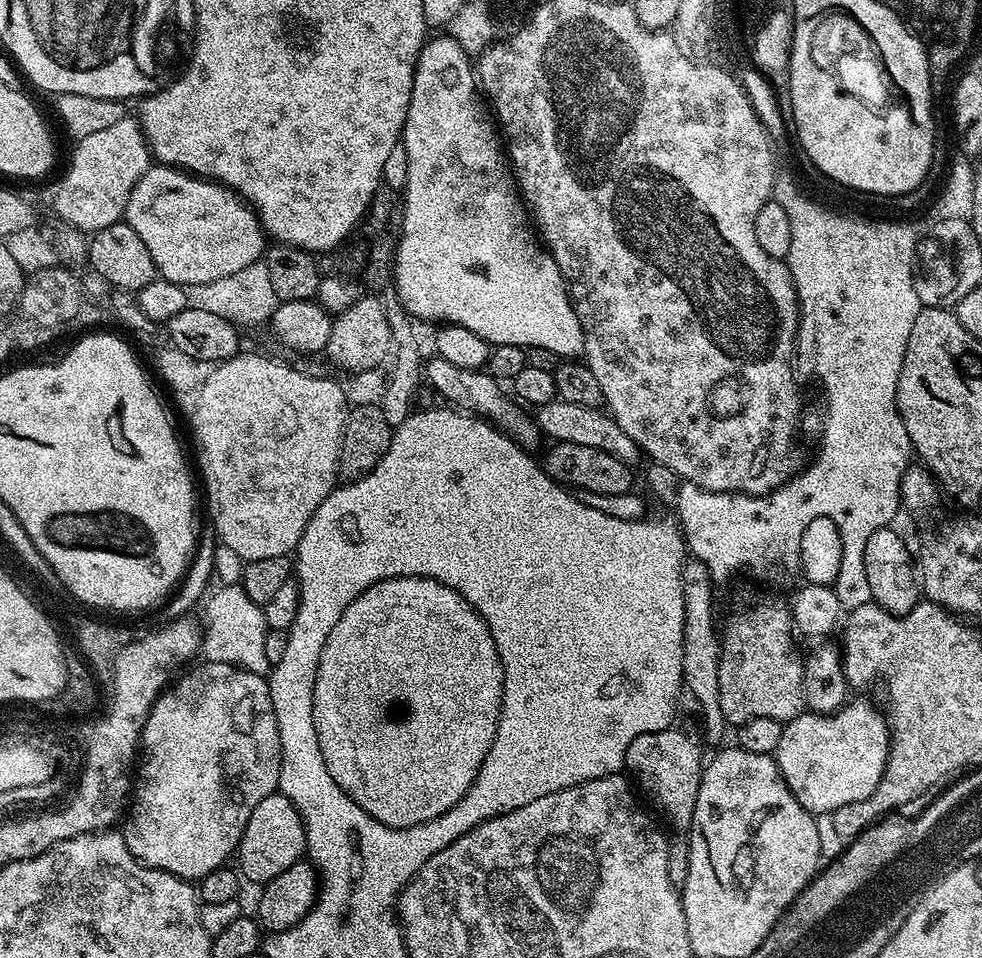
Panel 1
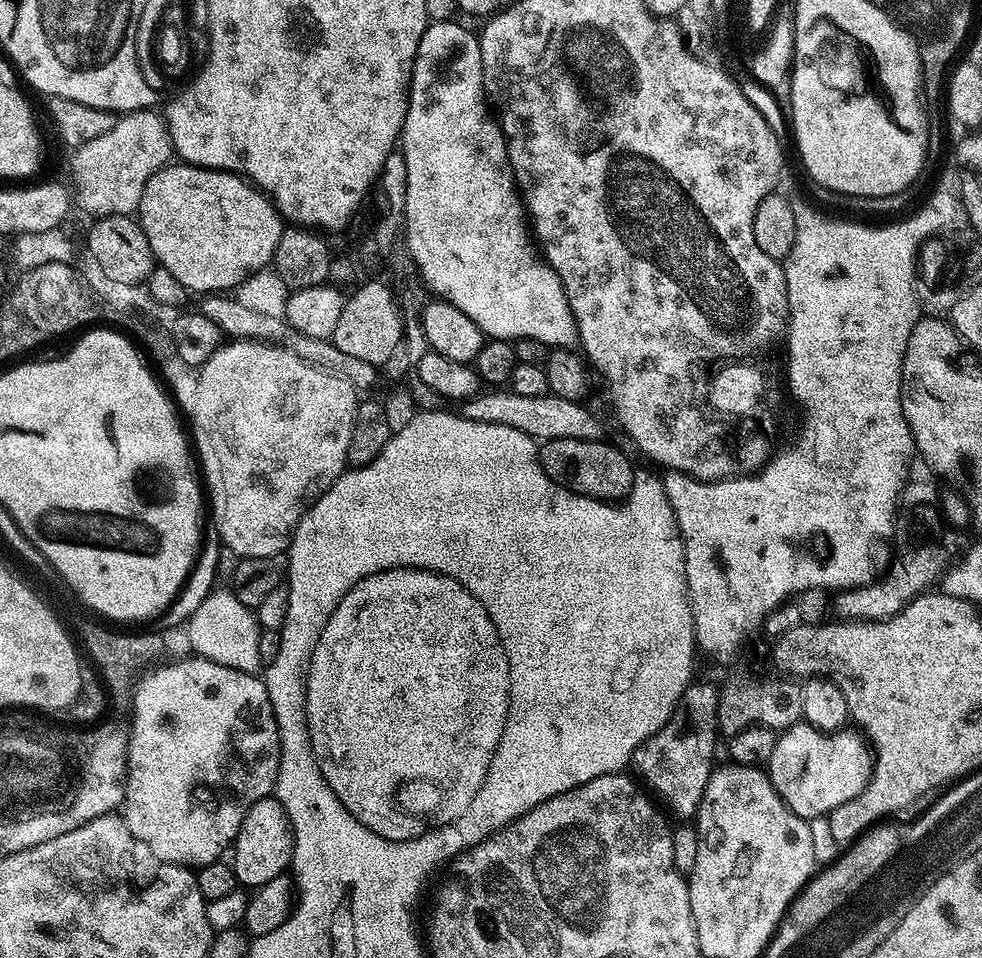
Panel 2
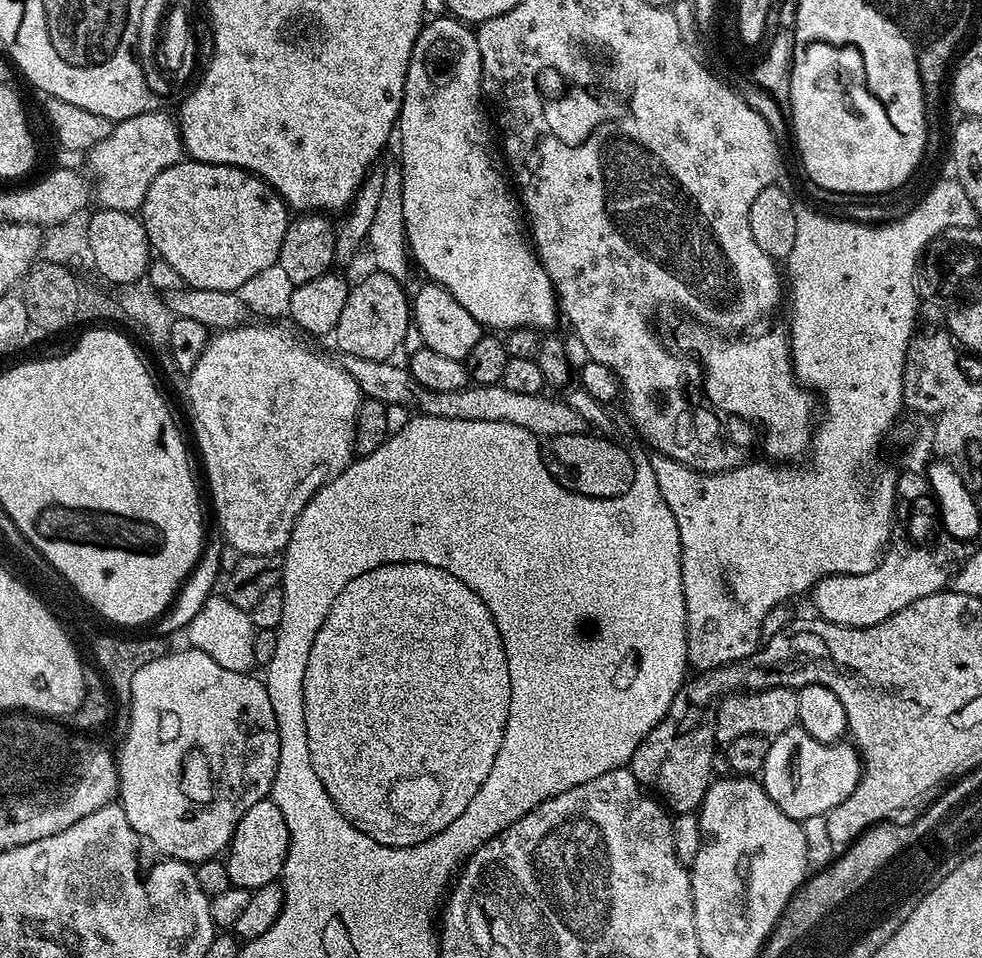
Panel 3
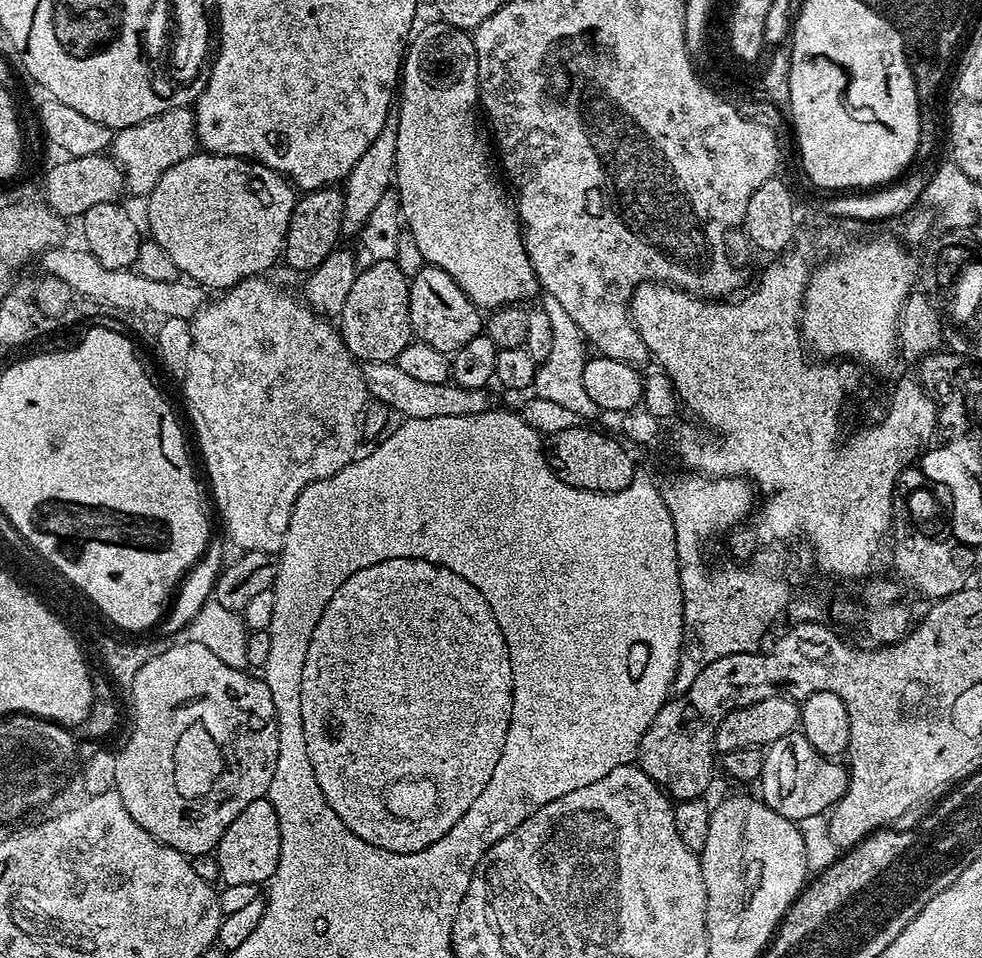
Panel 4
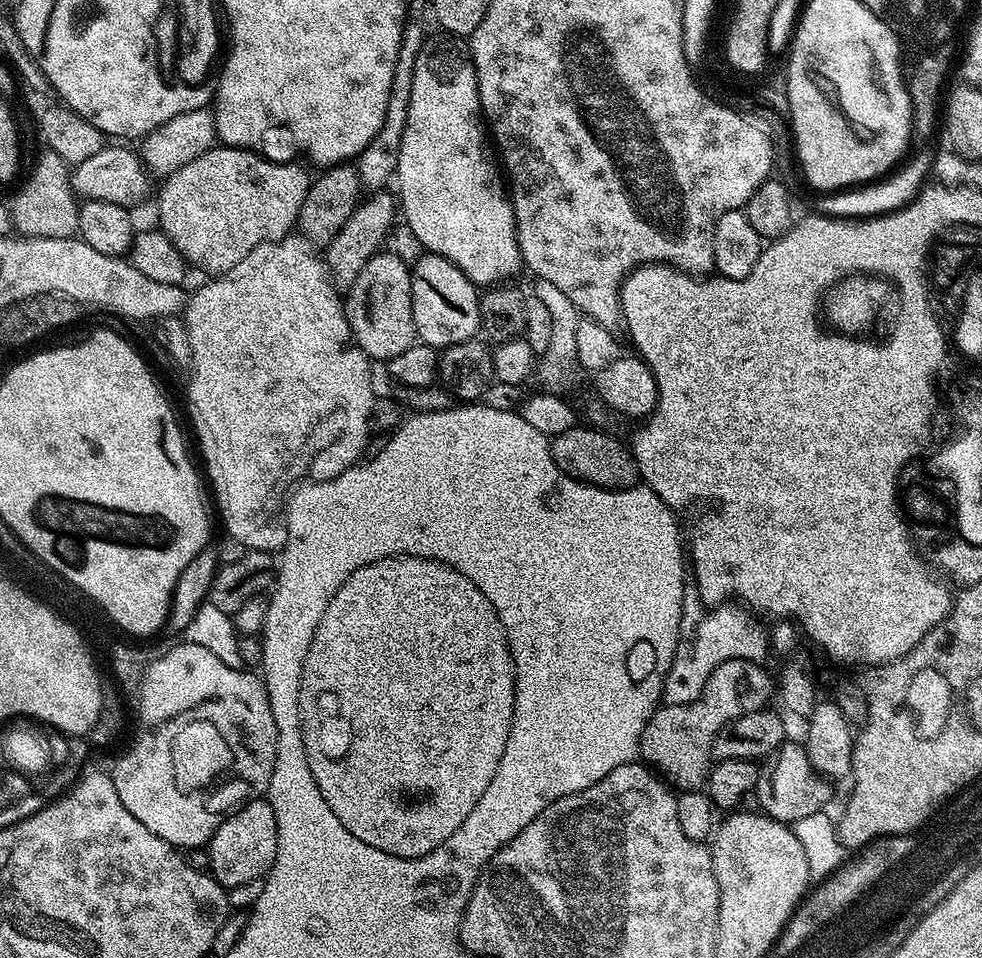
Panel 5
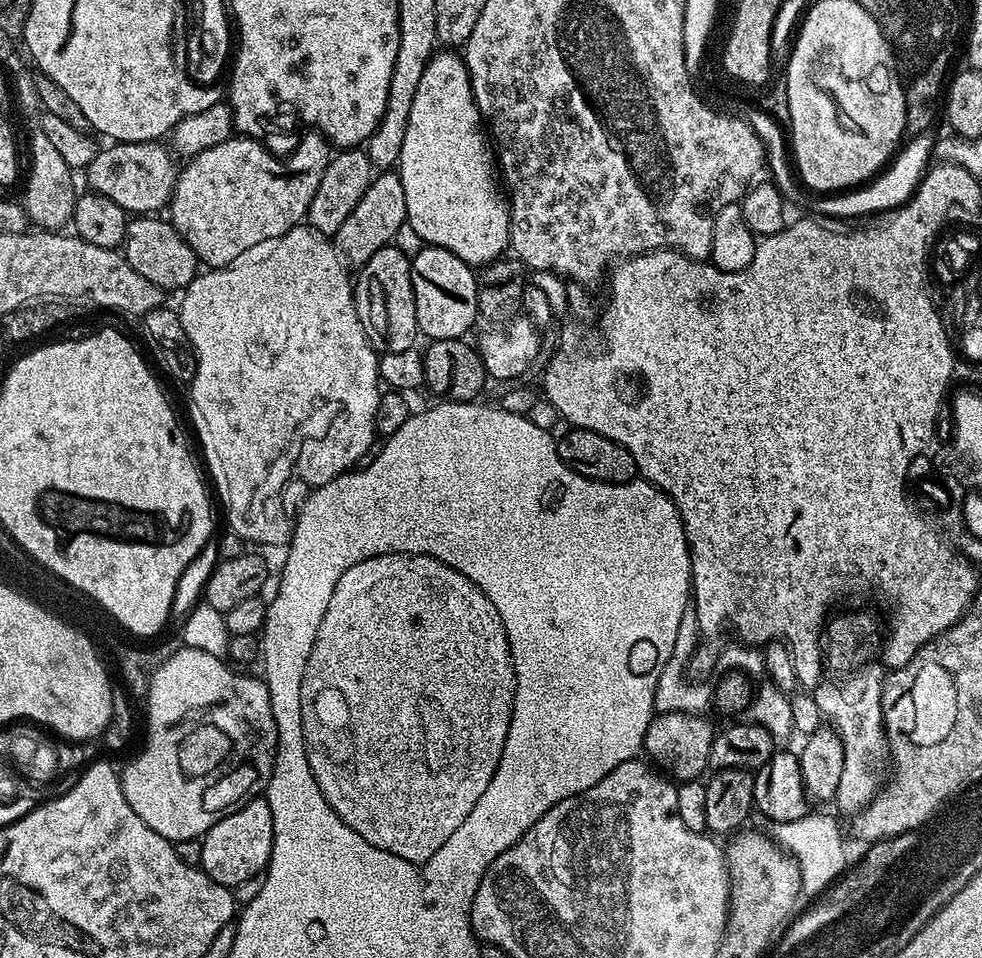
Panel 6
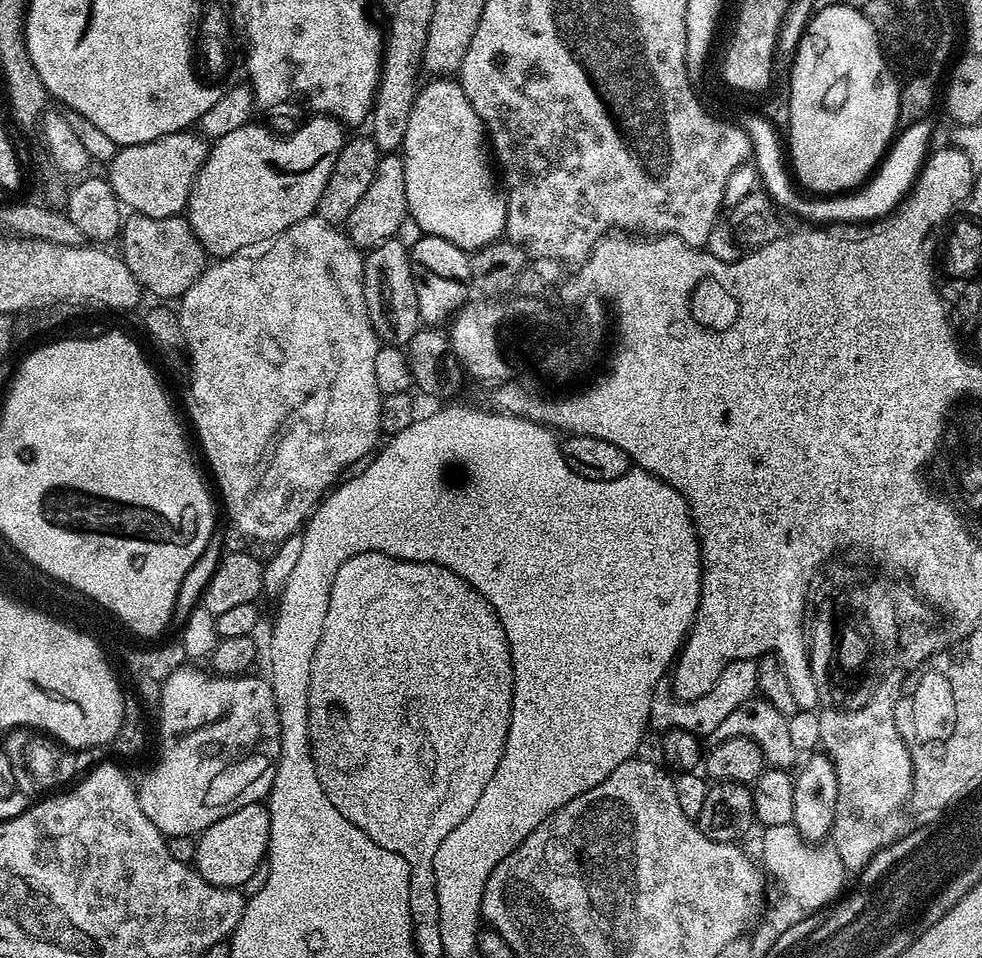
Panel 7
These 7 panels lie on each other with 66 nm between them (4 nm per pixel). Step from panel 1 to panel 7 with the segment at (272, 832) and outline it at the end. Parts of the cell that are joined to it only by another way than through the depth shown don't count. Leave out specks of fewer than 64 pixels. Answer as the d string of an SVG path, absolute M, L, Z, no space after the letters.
M263 803L242 806L242 810L226 814L226 818L214 822L205 832L199 833L194 867L207 884L239 889L258 865L266 860L269 838L270 814L267 807Z

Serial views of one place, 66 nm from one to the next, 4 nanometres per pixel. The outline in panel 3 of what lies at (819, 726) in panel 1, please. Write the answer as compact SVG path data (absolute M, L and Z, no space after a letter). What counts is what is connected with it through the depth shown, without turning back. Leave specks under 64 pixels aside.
M793 726L771 737L762 773L762 783L770 798L782 810L782 814L803 822L815 816L823 816L834 806L846 802L846 798L854 794L861 775L860 754L851 743L823 744L818 742L818 738L812 738L806 729Z

